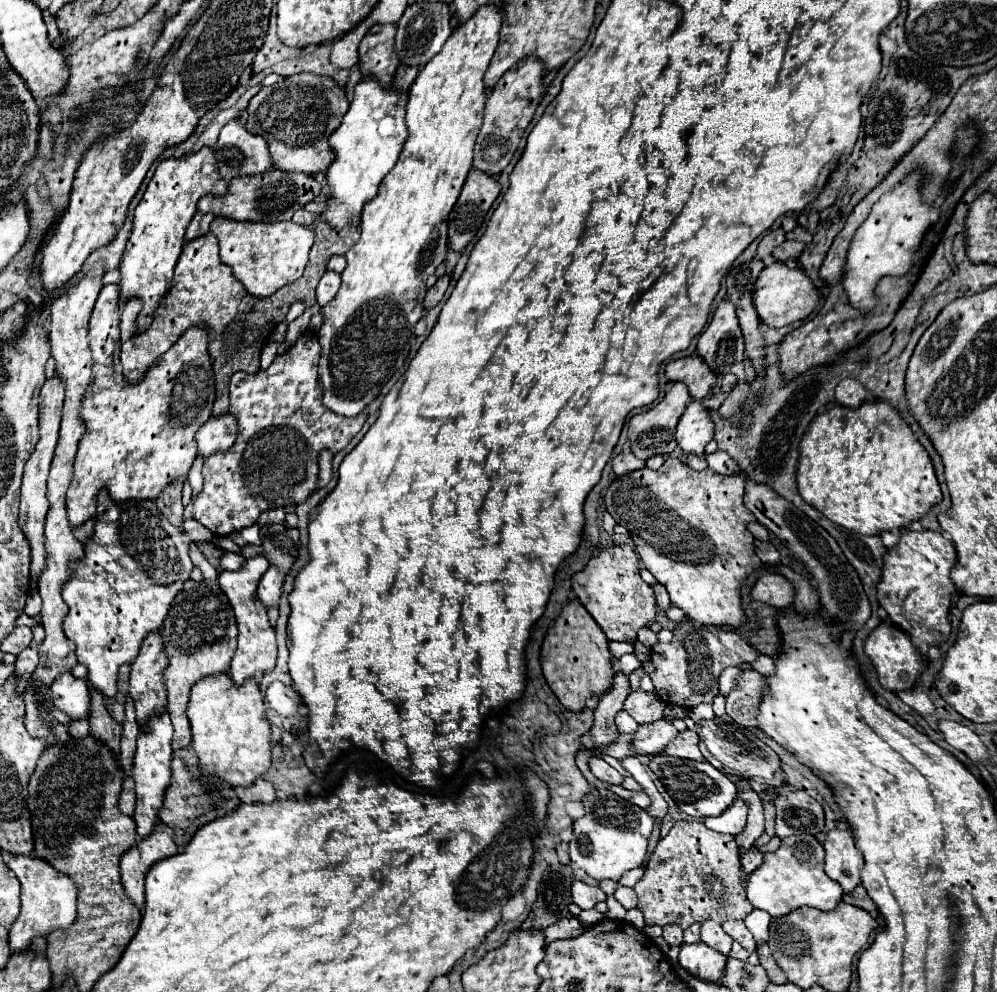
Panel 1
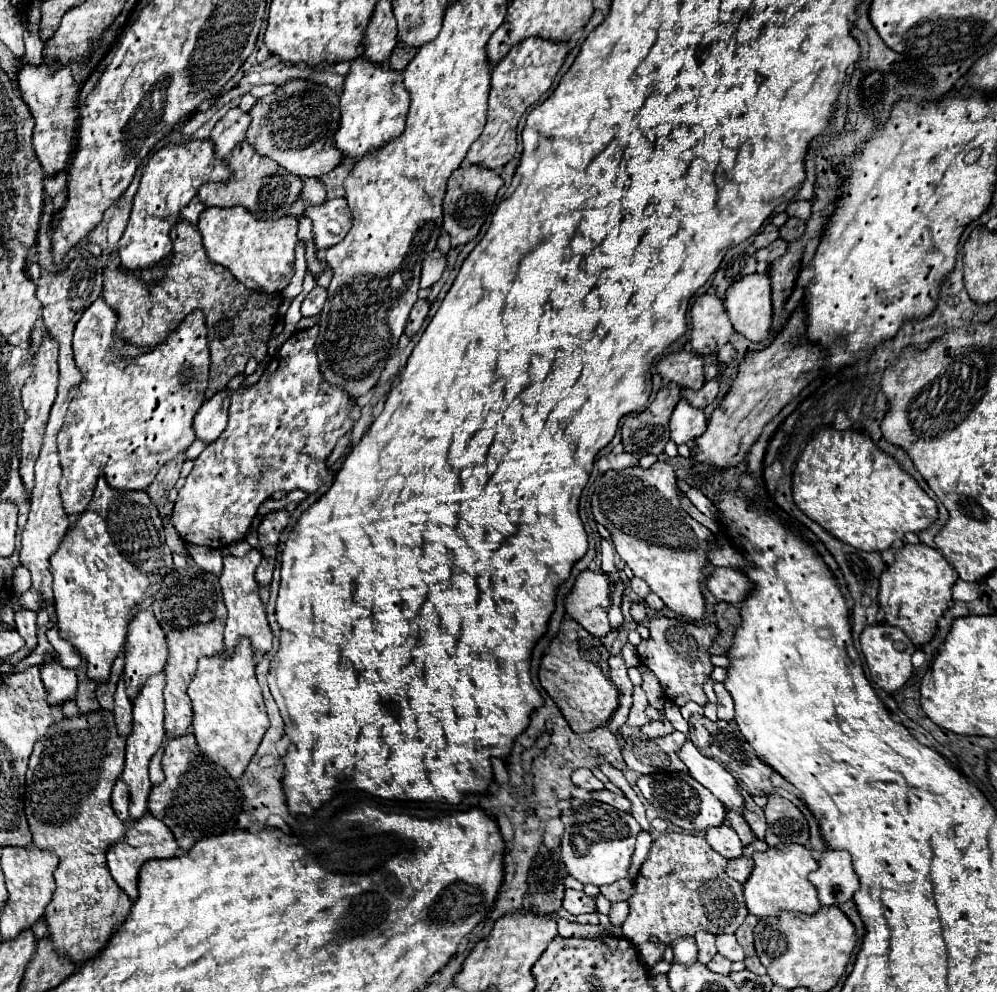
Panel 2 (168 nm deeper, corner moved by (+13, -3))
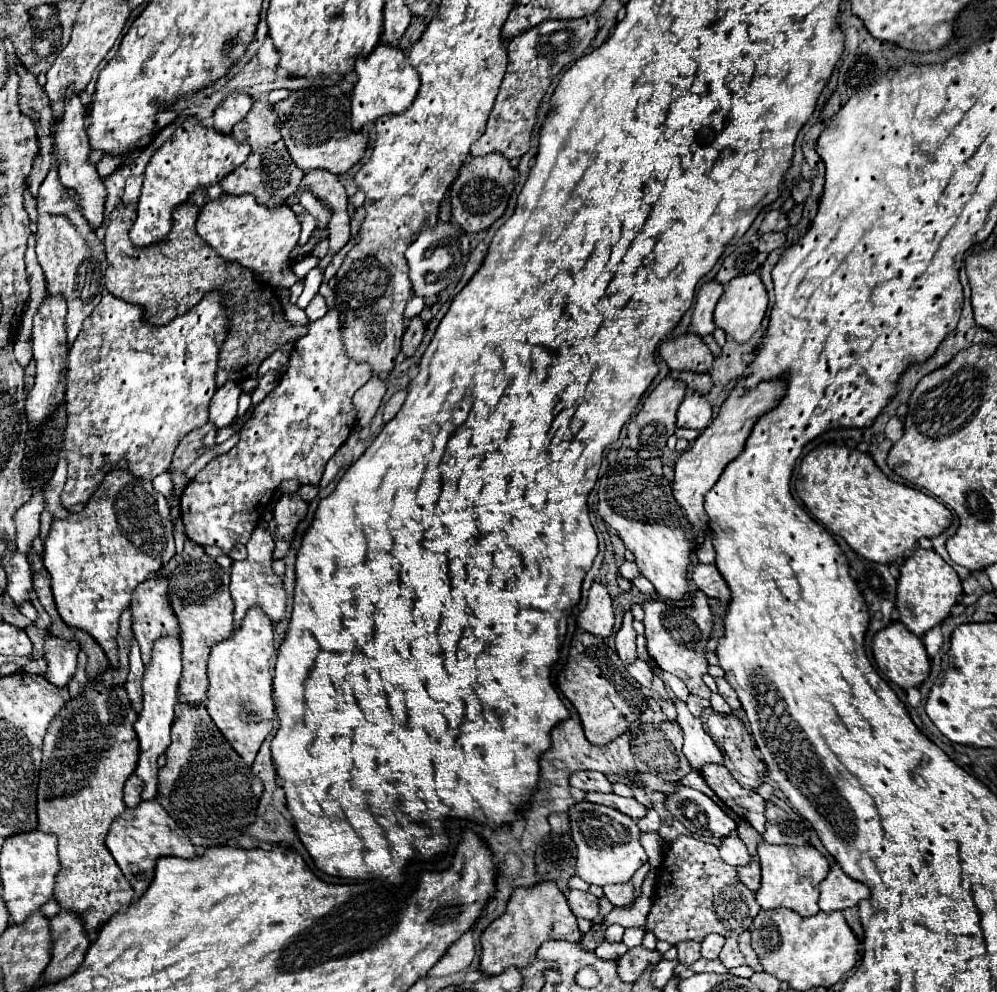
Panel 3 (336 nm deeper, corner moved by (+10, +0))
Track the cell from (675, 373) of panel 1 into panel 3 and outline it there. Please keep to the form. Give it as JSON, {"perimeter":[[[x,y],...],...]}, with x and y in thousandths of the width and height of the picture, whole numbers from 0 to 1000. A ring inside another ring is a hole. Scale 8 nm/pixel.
{"perimeter":[[[688,336],[680,342],[666,344],[662,348],[662,360],[674,374],[696,376],[708,376],[716,364],[716,358],[710,348],[696,336]]]}

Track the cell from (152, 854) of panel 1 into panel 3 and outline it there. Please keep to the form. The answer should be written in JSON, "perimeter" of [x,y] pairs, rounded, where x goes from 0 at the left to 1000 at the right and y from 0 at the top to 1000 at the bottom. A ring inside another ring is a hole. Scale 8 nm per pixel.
{"perimeter":[[[142,807],[136,816],[126,816],[110,834],[106,844],[106,854],[116,866],[118,874],[122,876],[124,884],[132,892],[136,904],[144,900],[144,896],[152,890],[154,884],[154,872],[164,862],[177,862],[177,864],[197,864],[195,852],[187,844],[187,840],[179,834],[179,830],[162,816],[158,807]]]}

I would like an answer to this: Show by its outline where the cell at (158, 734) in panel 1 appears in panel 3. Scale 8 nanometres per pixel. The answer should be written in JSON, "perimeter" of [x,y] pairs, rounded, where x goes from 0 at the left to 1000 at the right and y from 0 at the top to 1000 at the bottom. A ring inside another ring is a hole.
{"perimeter":[[[162,642],[154,648],[152,654],[152,668],[148,670],[144,684],[142,684],[142,719],[138,727],[134,729],[134,737],[140,747],[140,761],[138,761],[138,771],[136,771],[136,783],[144,787],[144,797],[142,797],[142,807],[150,807],[156,801],[156,779],[158,771],[156,765],[169,755],[171,751],[171,731],[175,727],[175,709],[179,707],[179,686],[181,686],[181,676],[183,676],[183,664],[181,664],[181,642]]]}

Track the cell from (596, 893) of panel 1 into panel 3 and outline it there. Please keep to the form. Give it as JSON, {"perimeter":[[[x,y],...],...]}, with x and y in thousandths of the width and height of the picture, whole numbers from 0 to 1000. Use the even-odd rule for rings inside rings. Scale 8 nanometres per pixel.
{"perimeter":[[[572,898],[570,912],[578,924],[586,924],[594,928],[600,922],[600,904],[596,904],[594,900]]]}

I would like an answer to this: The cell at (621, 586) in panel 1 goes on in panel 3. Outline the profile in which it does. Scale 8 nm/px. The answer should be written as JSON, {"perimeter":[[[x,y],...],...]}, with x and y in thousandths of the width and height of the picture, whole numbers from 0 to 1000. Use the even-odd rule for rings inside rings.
{"perimeter":[[[594,588],[590,596],[590,608],[580,618],[580,630],[586,636],[604,644],[608,644],[614,638],[614,632],[616,632],[614,606],[612,606],[610,594],[604,588]]]}

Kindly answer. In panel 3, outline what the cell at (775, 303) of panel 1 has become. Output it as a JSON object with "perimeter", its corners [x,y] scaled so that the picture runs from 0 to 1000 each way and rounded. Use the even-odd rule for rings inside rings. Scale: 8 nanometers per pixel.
{"perimeter":[[[760,275],[742,277],[742,279],[736,279],[730,285],[728,293],[724,295],[724,299],[718,307],[718,314],[716,314],[716,326],[718,326],[718,330],[726,332],[728,338],[732,338],[736,344],[748,346],[762,330],[766,316],[768,316],[768,309],[770,309],[770,297],[768,297],[768,291],[766,291],[762,277]]]}

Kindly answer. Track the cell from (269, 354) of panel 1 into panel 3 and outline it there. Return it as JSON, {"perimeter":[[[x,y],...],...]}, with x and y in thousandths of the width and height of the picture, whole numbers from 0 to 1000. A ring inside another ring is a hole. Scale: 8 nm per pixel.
{"perimeter":[[[227,384],[213,400],[211,408],[209,408],[209,414],[211,414],[211,420],[209,424],[213,428],[217,428],[219,432],[221,430],[229,430],[231,426],[235,426],[237,422],[237,414],[239,414],[239,400],[241,400],[243,392],[237,384]]]}

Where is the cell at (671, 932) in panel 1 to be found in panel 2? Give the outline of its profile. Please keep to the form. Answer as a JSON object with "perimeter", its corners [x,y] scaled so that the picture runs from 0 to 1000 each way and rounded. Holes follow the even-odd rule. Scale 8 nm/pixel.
{"perimeter":[[[645,950],[645,952],[641,952],[641,954],[637,954],[637,956],[641,956],[641,968],[645,968],[645,972],[647,972],[647,976],[655,976],[661,968],[665,968],[665,958],[667,958],[667,952],[663,952],[663,950]]]}

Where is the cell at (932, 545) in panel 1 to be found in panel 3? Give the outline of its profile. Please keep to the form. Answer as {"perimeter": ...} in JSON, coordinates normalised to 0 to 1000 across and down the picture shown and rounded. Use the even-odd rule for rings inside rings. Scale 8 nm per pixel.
{"perimeter":[[[919,551],[917,557],[905,568],[899,590],[899,614],[903,616],[903,626],[921,642],[945,628],[963,600],[965,588],[961,578],[937,553]]]}

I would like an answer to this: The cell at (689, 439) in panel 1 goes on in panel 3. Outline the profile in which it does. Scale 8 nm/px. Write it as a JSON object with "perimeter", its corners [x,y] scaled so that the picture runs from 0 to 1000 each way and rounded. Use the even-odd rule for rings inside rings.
{"perimeter":[[[690,396],[680,410],[680,430],[690,430],[698,434],[706,434],[714,424],[714,410],[708,400],[700,396]]]}

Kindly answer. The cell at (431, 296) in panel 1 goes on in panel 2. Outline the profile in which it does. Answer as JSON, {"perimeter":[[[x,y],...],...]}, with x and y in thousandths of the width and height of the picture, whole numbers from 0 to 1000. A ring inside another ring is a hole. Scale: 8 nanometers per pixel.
{"perimeter":[[[420,302],[420,304],[414,308],[414,313],[412,313],[412,317],[410,317],[410,323],[408,323],[408,329],[406,329],[406,337],[408,337],[410,341],[414,341],[414,339],[420,335],[420,331],[424,329],[424,323],[426,323],[426,319],[428,319],[428,315],[430,315],[430,306],[428,306],[426,302]]]}

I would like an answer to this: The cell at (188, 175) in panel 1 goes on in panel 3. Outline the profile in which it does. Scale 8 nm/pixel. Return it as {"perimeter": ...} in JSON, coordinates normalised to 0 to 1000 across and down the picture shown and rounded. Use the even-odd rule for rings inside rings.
{"perimeter":[[[189,118],[146,166],[142,197],[138,201],[138,219],[130,231],[134,249],[146,251],[150,247],[162,247],[173,231],[173,213],[187,205],[199,191],[217,186],[225,176],[241,168],[249,154],[249,146],[237,144],[235,138],[223,136],[215,130],[205,130],[197,118]]]}

